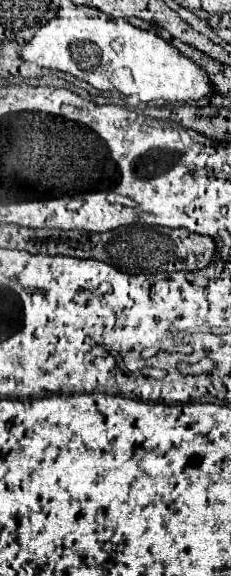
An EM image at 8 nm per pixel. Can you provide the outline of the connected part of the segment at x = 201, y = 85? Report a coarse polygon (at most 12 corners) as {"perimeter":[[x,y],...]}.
{"perimeter":[[52,19],[28,63],[148,101],[214,95],[208,73],[124,19]]}

